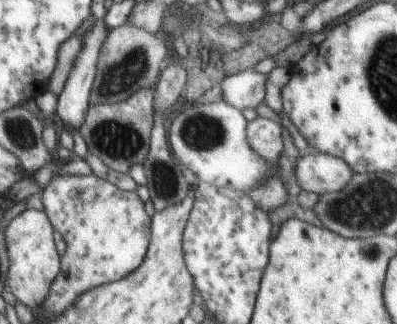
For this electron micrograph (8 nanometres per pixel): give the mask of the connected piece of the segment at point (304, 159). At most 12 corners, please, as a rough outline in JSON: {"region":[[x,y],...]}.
{"region":[[303,153],[298,183],[319,195],[341,191],[355,173],[331,154]]}

